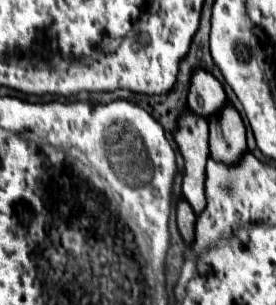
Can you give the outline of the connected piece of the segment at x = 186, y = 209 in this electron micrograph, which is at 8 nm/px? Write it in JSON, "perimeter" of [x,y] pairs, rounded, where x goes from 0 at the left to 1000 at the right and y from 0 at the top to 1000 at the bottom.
{"perimeter":[[[641,662],[641,748],[670,787],[670,800],[699,793],[699,748],[707,748],[707,695],[692,689],[685,662]]]}

